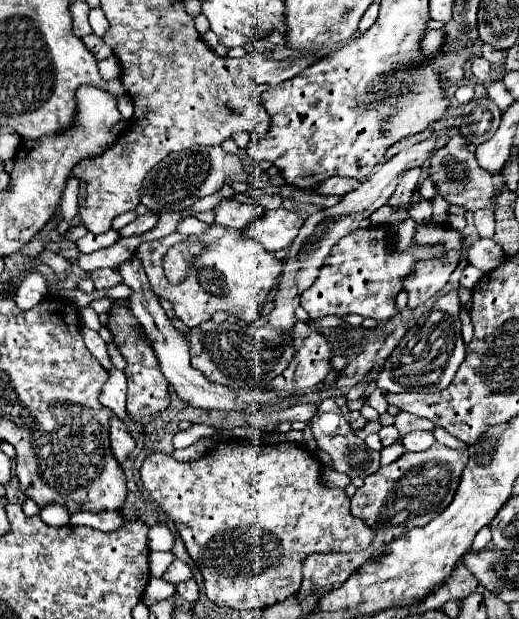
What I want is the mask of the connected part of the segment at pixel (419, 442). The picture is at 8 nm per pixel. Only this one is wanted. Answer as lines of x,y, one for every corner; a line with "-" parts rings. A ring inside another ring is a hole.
411,431
403,437
405,451
425,451
435,443
435,437
431,431

